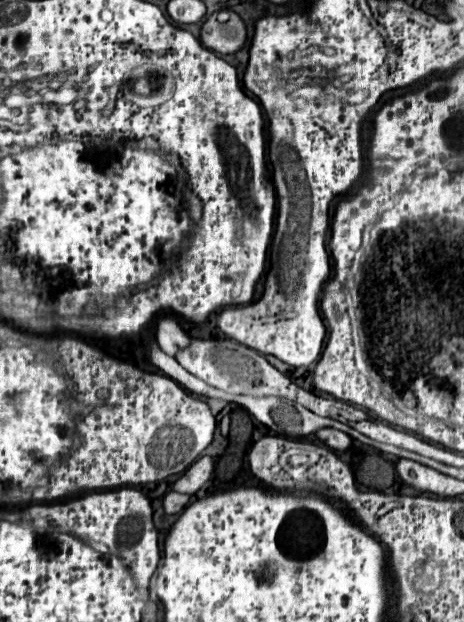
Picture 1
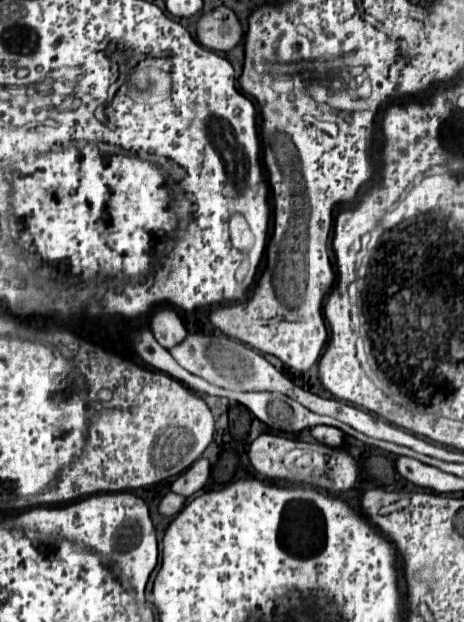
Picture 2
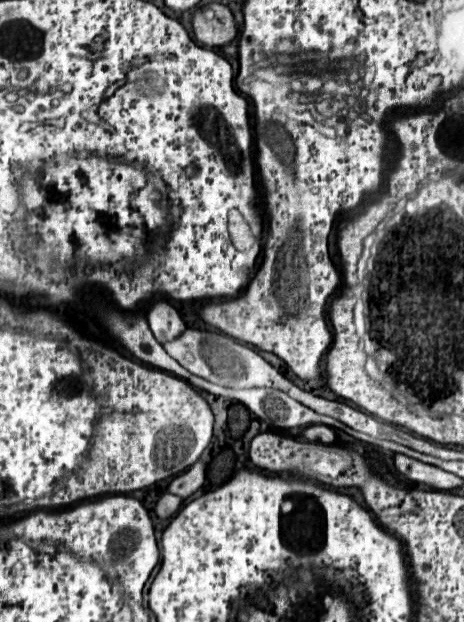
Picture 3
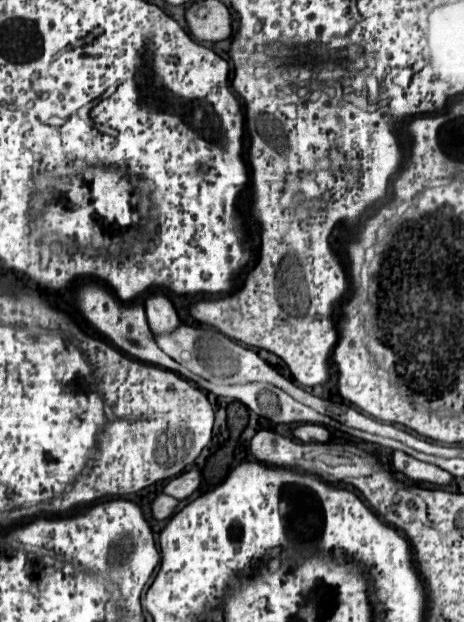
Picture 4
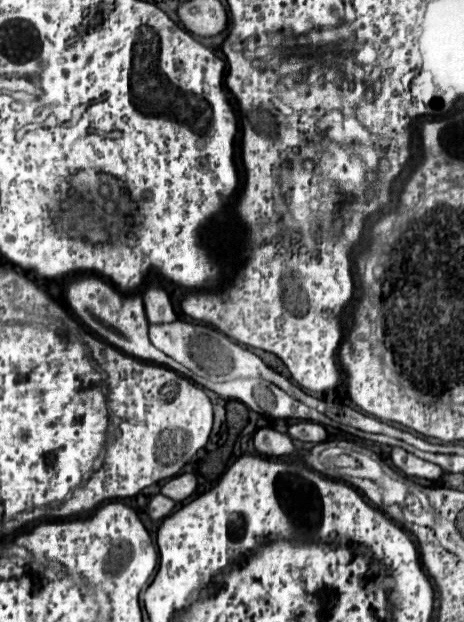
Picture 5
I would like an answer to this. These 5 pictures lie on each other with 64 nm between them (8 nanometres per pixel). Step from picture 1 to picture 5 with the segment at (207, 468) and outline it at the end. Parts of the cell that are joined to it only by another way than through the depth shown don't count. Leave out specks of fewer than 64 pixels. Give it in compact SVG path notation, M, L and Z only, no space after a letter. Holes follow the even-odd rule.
M182 474L182 476L170 480L168 484L164 484L162 490L160 490L160 494L168 496L172 500L184 500L194 490L196 490L196 476L194 474Z

